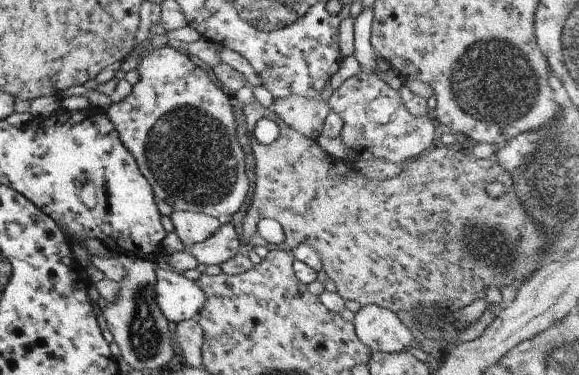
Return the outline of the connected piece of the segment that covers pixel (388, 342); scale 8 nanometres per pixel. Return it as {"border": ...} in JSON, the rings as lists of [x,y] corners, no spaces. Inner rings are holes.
{"border":[[[375,305],[359,307],[352,324],[357,338],[371,351],[396,353],[405,348],[417,348],[419,337],[389,309]]]}

